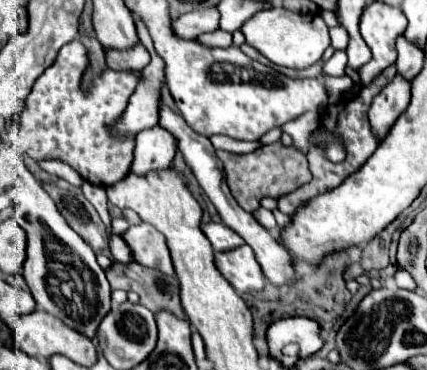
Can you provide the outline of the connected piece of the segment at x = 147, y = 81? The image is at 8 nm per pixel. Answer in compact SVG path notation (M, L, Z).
M135 21L139 41L145 45L145 49L151 55L149 65L141 71L141 81L135 89L135 93L129 99L129 105L123 113L123 117L117 123L119 133L139 133L143 129L151 129L159 123L159 109L161 109L161 89L165 85L165 73L163 73L163 59L153 49L153 41L147 33L147 29L141 25L141 21Z

